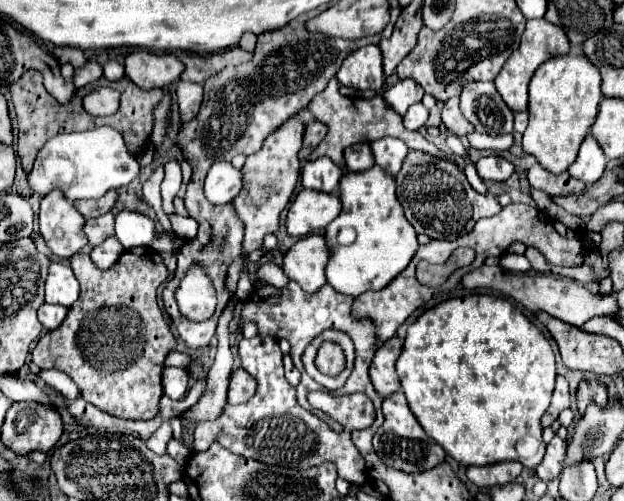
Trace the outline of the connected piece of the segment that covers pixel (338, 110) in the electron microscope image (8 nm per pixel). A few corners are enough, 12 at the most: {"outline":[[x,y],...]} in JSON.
{"outline":[[333,78],[307,110],[329,132],[309,160],[383,136],[445,158],[381,96],[341,96]]}

